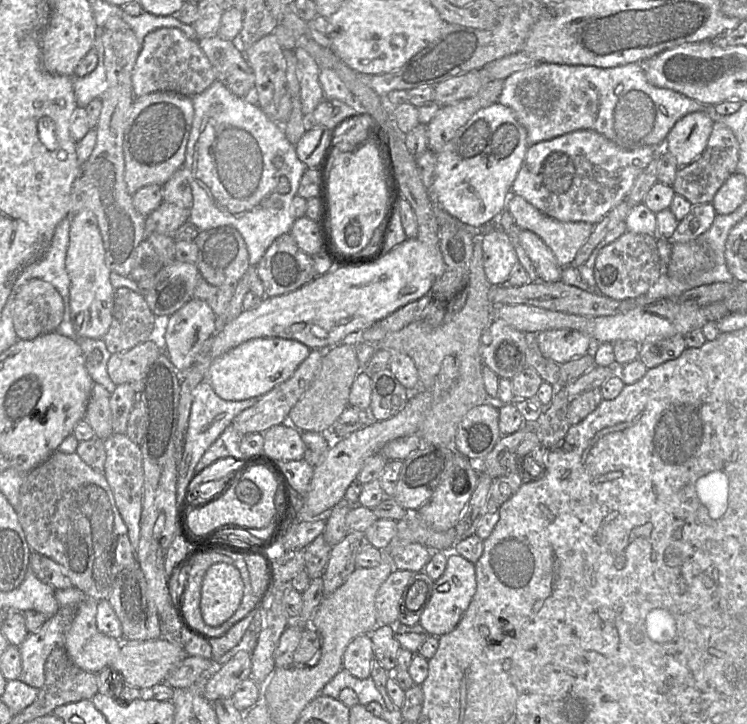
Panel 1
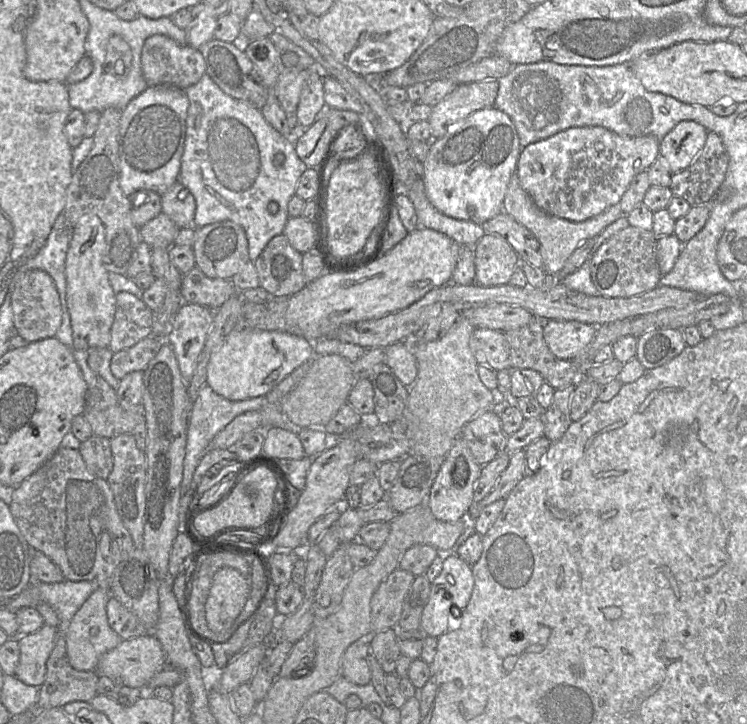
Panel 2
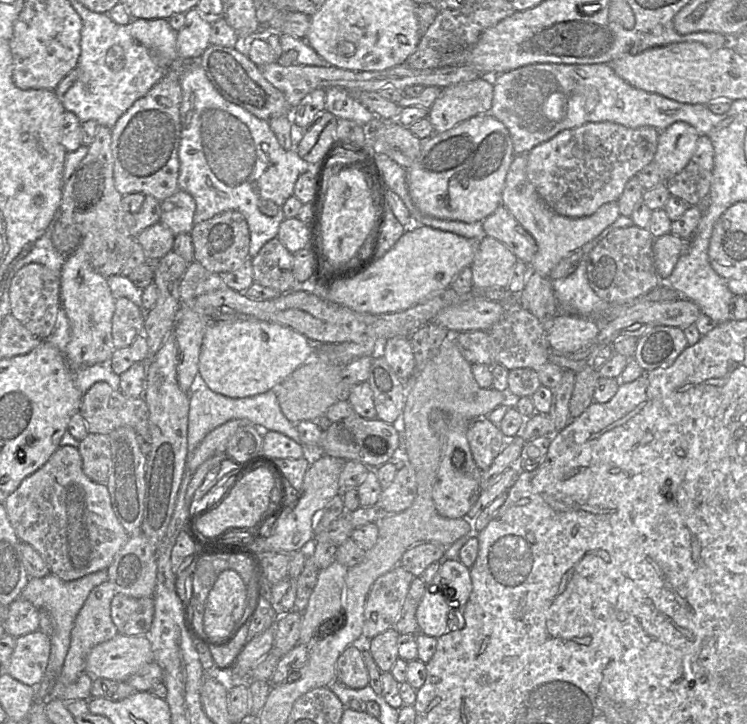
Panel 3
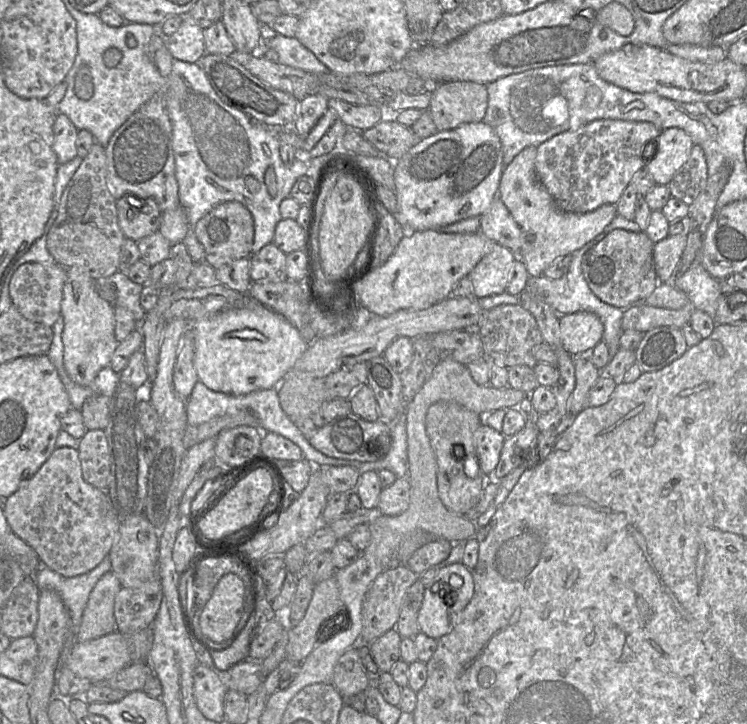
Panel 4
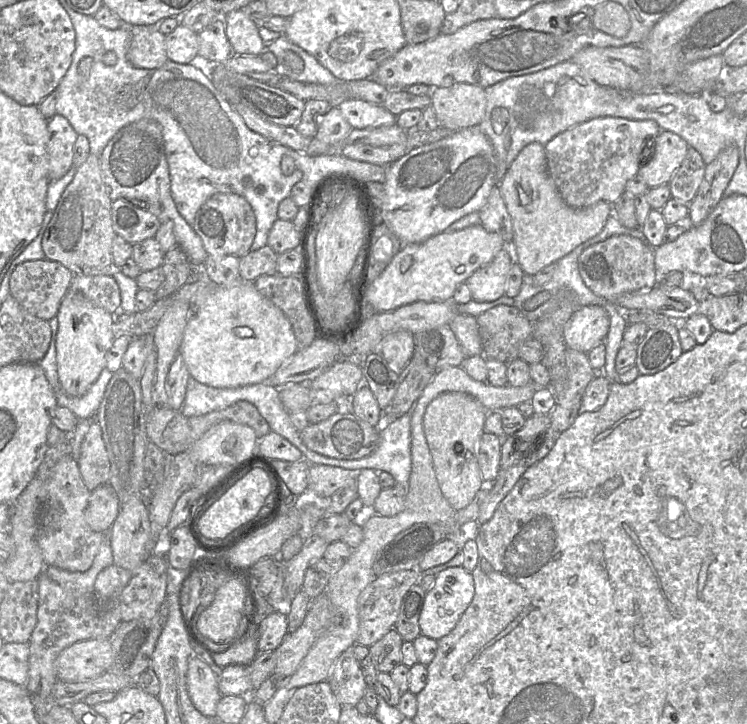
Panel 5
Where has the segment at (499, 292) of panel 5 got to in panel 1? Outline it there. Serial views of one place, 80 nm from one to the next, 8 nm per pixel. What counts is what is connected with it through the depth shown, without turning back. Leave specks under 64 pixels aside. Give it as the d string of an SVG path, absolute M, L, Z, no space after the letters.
M498 226L480 236L485 275L493 287L508 285L514 267L519 263L509 236Z

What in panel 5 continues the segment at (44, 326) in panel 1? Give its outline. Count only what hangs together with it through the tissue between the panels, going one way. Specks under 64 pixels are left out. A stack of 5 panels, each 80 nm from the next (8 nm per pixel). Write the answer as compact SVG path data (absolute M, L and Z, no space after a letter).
M49 259L28 260L18 265L10 279L10 295L31 315L50 321L68 293L74 274L59 262Z

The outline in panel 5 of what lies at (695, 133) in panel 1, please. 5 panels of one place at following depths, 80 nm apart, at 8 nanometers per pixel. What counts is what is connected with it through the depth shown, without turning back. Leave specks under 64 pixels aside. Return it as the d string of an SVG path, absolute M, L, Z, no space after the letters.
M661 130L655 138L646 139L645 145L642 166L637 174L650 189L668 185L687 155L688 143L671 131Z

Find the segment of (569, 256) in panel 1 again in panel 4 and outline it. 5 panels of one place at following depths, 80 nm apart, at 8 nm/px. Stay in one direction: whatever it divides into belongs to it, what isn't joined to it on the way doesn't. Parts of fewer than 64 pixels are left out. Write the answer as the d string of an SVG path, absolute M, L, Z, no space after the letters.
M529 146L524 148L514 157L512 162L505 166L498 189L498 196L501 198L513 219L516 221L523 233L523 245L518 257L524 262L530 277L540 277L548 266L557 258L570 255L592 241L603 232L616 217L616 205L604 204L597 209L586 213L571 213L561 210L545 187L540 183L535 171L535 159L537 147Z

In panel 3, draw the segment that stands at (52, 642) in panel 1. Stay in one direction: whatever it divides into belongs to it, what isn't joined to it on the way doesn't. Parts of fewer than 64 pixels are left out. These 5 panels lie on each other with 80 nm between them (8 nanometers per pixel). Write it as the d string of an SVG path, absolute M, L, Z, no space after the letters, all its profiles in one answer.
M37 630L16 638L16 646L3 672L16 680L36 687L46 677L51 654L51 638Z

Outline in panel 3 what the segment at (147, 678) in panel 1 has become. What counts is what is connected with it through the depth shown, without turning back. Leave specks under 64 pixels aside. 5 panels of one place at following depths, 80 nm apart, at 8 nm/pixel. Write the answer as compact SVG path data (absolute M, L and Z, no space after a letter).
M118 633L89 652L85 672L92 678L126 682L131 675L152 661L151 644L146 636Z

